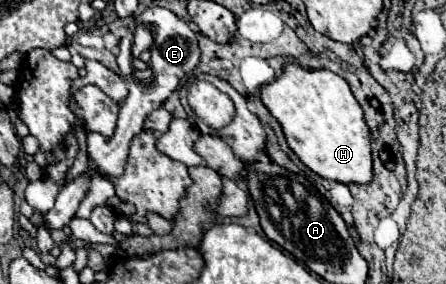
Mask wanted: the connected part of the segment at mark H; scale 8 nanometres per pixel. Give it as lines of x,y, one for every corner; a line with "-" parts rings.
287,63
281,75
261,87
261,101
269,109
283,129
283,135
293,153
317,175
339,183
369,183
373,177
373,161
369,147
369,129
363,119
363,111
353,97
347,81
327,69
305,69
297,63

